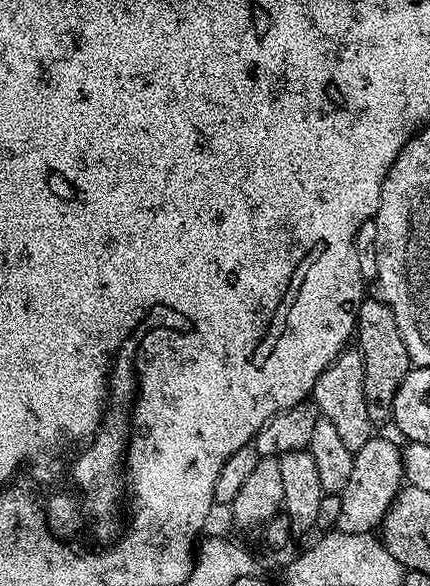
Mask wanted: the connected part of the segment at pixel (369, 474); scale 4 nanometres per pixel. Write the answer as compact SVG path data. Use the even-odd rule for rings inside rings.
M381 434L372 436L367 446L363 446L353 454L351 479L339 494L341 505L336 531L347 534L372 533L385 519L394 498L401 492L404 480L405 461L399 444L397 448L395 441L384 440Z

